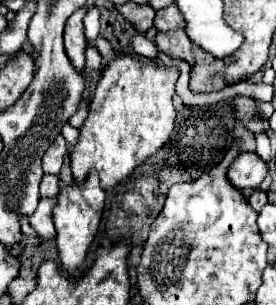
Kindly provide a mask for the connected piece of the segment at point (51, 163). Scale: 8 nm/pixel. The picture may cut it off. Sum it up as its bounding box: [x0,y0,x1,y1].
[43,135,67,175]

